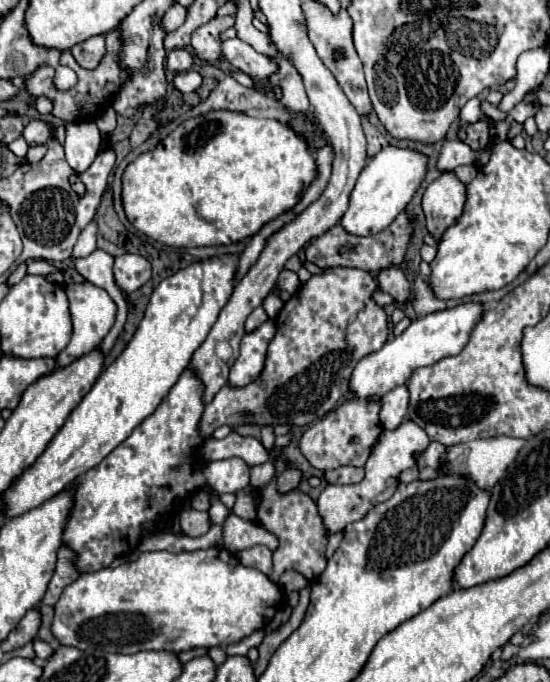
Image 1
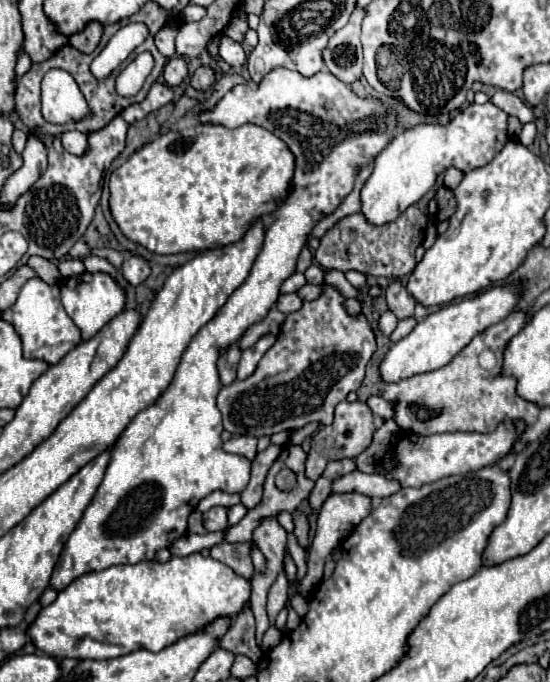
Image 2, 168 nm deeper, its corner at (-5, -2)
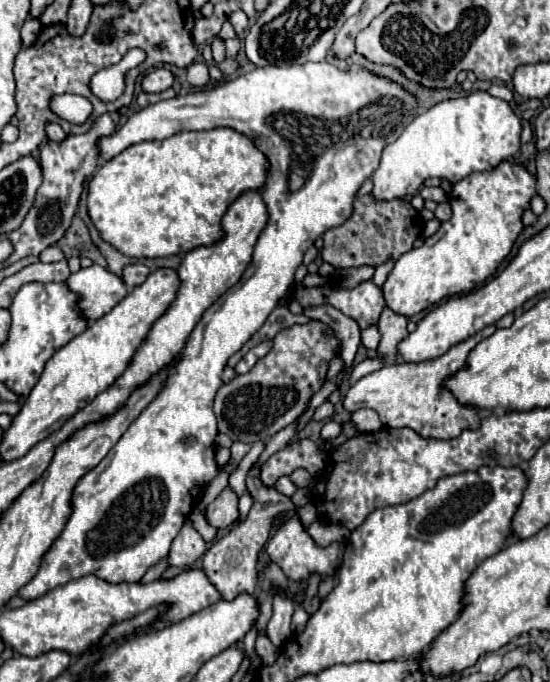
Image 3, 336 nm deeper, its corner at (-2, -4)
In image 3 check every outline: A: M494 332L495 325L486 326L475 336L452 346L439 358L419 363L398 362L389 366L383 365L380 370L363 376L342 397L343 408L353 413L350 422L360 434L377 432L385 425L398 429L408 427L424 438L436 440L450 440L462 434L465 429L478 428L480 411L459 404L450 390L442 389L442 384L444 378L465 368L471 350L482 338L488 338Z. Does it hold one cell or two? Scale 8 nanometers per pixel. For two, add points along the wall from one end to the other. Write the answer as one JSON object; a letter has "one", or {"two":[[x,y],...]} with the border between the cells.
{"A":{"two":[[352,412],[362,407],[369,407],[377,414],[383,424]]}}

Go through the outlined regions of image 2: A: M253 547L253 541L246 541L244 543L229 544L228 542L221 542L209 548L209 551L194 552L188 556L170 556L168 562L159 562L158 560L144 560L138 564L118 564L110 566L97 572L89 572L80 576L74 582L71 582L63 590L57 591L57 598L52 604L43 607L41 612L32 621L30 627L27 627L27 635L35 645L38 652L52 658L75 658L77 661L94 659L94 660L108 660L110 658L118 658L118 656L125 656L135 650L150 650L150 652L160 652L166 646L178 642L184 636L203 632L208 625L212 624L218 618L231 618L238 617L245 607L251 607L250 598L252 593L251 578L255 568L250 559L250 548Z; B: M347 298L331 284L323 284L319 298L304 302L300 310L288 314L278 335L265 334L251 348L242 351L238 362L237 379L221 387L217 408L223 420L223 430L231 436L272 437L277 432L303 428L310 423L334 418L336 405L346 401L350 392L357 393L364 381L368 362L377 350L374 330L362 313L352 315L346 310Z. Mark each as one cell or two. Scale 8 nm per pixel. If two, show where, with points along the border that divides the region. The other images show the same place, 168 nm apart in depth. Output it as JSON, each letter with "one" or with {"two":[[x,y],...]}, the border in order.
{"A":{"two":[[207,552],[231,567],[238,574],[250,579]]},"B":{"two":[[277,335],[273,343],[261,356],[253,372],[244,379],[236,379]]}}

